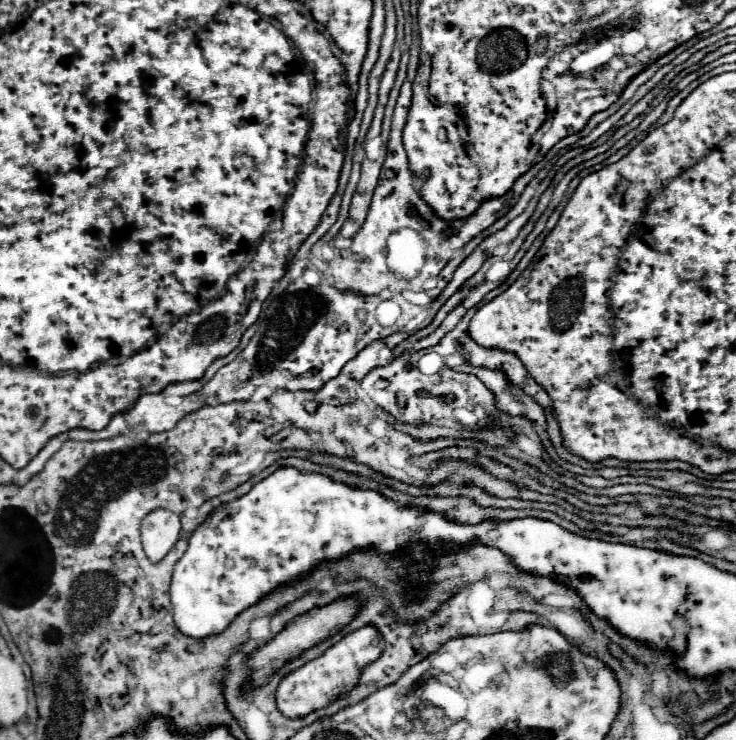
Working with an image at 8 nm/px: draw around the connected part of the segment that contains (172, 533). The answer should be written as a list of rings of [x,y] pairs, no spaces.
[[[156,508],[142,520],[142,548],[152,562],[160,562],[176,544],[180,536],[180,518],[178,514]]]

